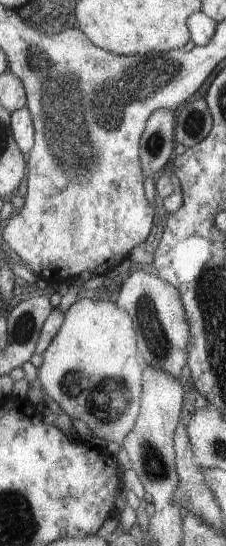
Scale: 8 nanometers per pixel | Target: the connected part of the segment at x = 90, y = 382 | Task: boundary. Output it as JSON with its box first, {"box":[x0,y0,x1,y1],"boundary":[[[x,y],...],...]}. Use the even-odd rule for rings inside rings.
{"box":[34,298,145,446],"boundary":[[[89,298],[75,299],[65,310],[57,334],[41,353],[43,361],[34,374],[48,404],[64,412],[71,420],[81,420],[97,438],[116,442],[120,446],[137,420],[142,400],[142,372],[145,365],[138,352],[134,325],[130,313],[125,310],[121,312],[116,303]]]}

